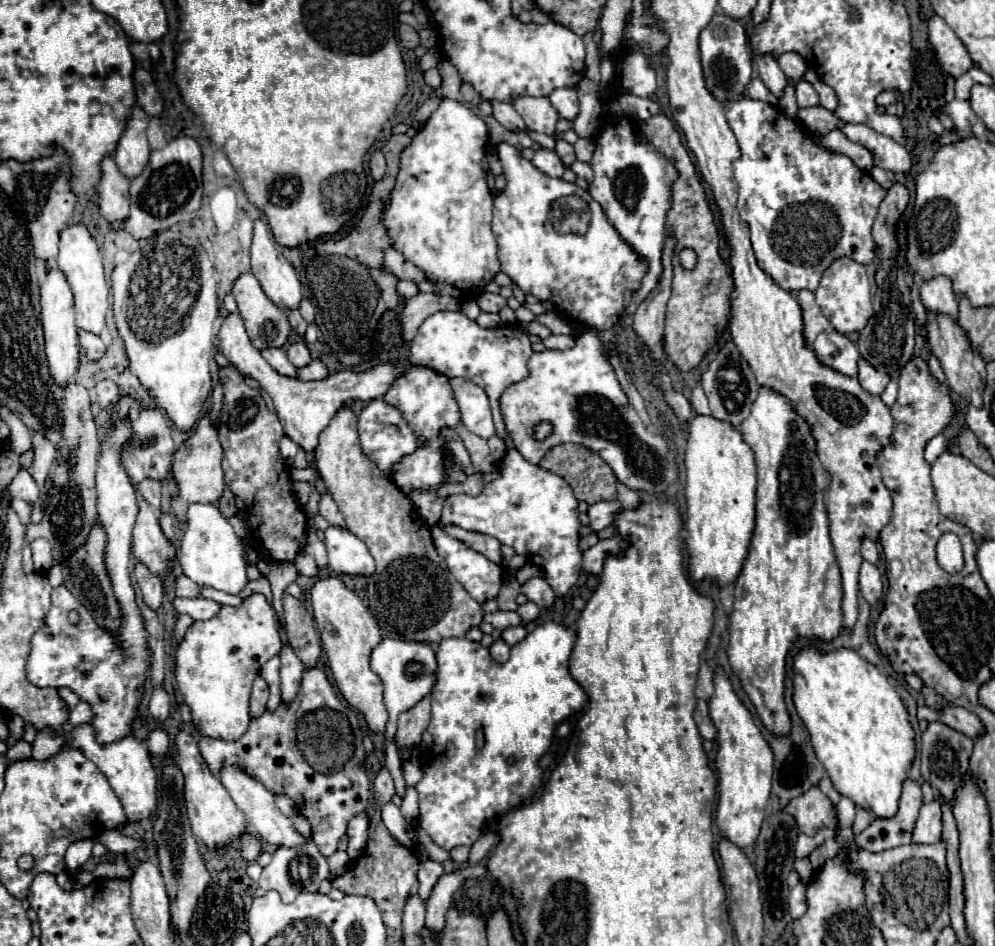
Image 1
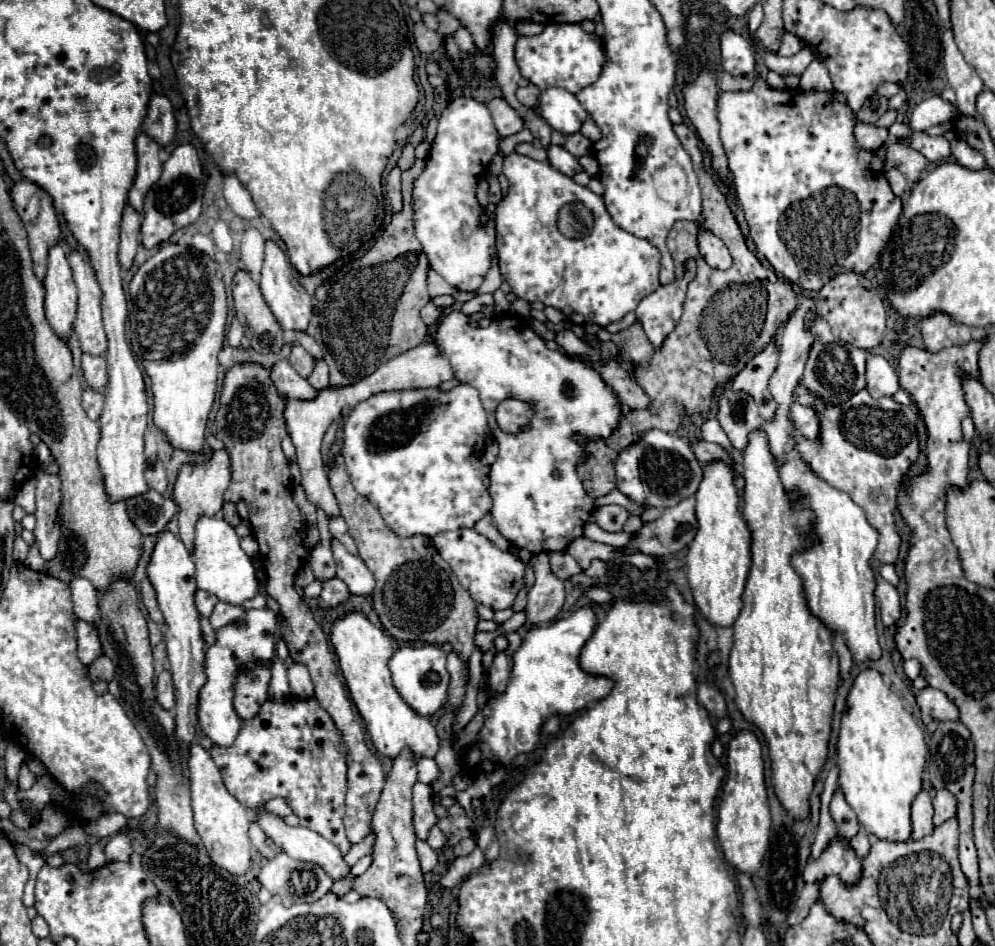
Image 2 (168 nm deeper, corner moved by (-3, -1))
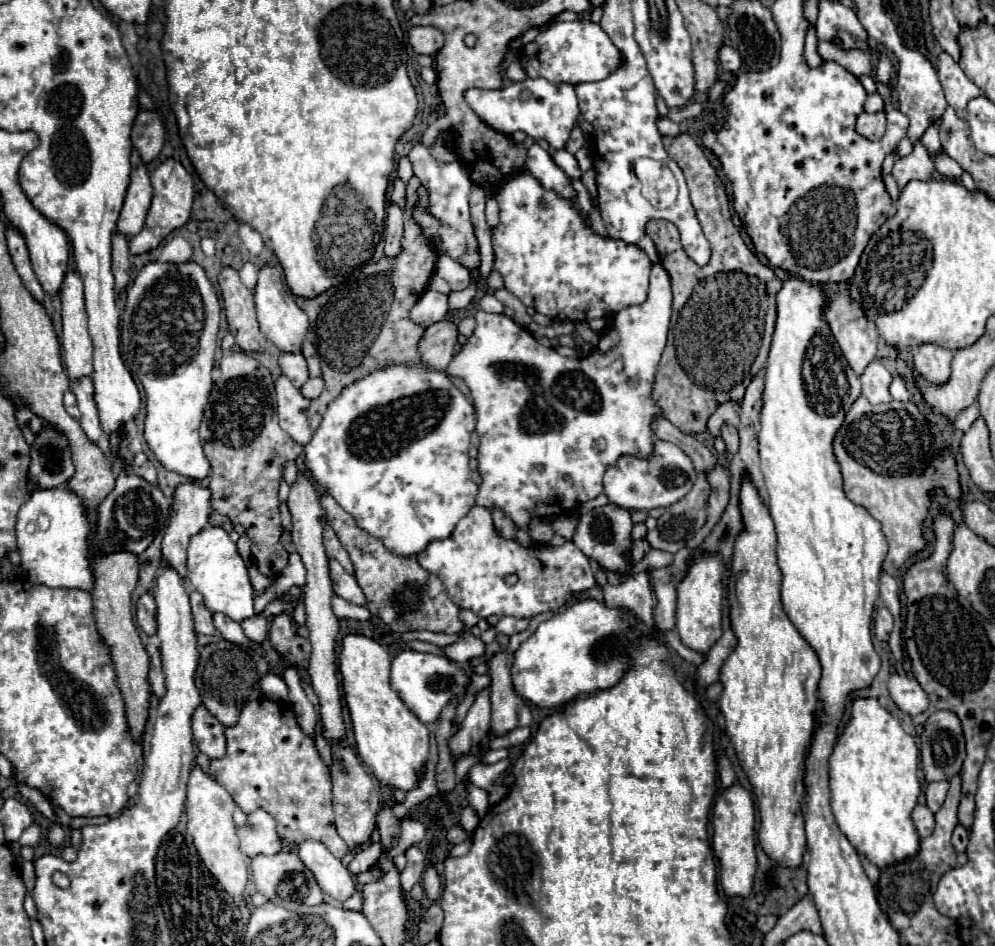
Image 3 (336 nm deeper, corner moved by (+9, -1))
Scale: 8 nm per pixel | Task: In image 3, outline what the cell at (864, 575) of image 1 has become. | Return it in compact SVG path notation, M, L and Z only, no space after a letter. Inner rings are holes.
M880 605L876 609L876 617L874 617L874 635L876 635L876 639L888 641L892 625L894 625L894 617L890 615L890 611L888 611L886 605Z

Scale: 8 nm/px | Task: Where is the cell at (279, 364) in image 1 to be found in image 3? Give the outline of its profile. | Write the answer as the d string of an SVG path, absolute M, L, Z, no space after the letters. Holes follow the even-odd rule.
M280 375L276 379L276 397L278 397L278 417L280 427L300 445L306 445L312 439L312 431L308 427L306 411L310 405L310 399L306 399L298 387L286 379L286 375Z

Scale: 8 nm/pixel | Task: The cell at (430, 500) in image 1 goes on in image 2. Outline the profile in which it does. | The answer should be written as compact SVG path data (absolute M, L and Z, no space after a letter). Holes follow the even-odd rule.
M458 385L450 391L408 389L382 391L352 407L344 421L344 437L340 453L354 489L374 503L386 525L400 537L424 535L434 537L444 531L474 527L492 507L488 489L480 477L480 451L490 437L486 411L478 391L470 385Z

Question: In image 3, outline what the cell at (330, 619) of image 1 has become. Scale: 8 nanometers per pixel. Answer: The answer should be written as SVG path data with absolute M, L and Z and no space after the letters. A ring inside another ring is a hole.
M348 633L342 639L338 657L344 699L352 717L356 751L374 777L392 789L410 791L418 785L416 771L426 763L430 751L430 733L424 723L390 689L390 653L374 639Z

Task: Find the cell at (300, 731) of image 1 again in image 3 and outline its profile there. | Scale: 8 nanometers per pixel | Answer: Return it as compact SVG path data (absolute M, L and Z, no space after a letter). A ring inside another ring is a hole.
M256 699L242 707L240 719L236 725L226 727L226 755L222 759L212 759L208 775L214 777L234 799L234 803L244 811L252 813L256 809L268 811L276 819L276 829L282 841L300 843L306 839L322 841L338 859L348 853L346 843L338 837L332 817L332 781L328 765L322 761L316 743L308 737L302 727L298 725L292 709L288 705L270 701L270 699Z

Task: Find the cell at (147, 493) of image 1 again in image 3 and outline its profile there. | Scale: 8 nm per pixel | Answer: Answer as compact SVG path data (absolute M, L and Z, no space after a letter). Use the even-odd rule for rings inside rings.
M138 453L138 455L134 457L132 471L134 471L134 475L138 475L138 477L146 479L148 483L156 485L156 469L154 469L154 465L152 465L152 461L148 459L146 453Z

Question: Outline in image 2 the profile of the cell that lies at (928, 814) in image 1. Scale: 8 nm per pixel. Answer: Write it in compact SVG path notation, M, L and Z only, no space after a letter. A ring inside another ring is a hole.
M940 789L936 797L932 799L932 803L934 803L934 825L936 827L956 813L956 797L948 789Z

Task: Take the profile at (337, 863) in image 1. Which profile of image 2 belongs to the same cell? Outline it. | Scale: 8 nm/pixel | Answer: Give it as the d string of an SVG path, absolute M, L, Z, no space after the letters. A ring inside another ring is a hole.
M368 835L364 841L356 843L356 845L348 851L348 855L344 857L344 859L346 859L346 863L350 863L350 867L352 867L360 857L364 857L364 855L372 853L372 849L374 849L374 841L376 841L376 835Z

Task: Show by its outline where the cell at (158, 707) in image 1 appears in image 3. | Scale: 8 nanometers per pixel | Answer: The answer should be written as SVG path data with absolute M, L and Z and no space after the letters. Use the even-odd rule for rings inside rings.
M152 637L152 643L148 645L148 653L150 653L150 671L148 671L148 683L152 687L152 693L162 699L166 693L164 687L164 673L162 673L162 663L160 663L160 651L158 651L158 639Z

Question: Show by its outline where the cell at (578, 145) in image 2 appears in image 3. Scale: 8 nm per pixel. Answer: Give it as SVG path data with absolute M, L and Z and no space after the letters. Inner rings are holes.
M574 127L572 135L570 135L568 143L566 143L566 151L576 153L578 149L582 149L582 147L584 147L584 143L586 143L586 135L580 131L580 127Z

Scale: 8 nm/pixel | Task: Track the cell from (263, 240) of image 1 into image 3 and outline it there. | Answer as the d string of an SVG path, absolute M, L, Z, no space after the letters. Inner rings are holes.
M264 265L258 271L258 283L254 289L254 301L256 301L256 311L258 311L258 323L260 331L266 335L270 343L274 343L280 351L290 351L296 353L302 349L302 341L308 329L308 317L306 313L296 305L294 295L284 283L282 269L276 265Z

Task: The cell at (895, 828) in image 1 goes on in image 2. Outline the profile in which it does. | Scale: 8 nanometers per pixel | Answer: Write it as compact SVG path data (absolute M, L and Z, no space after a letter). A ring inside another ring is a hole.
M922 791L916 801L912 803L912 839L922 839L926 835L930 835L934 831L934 823L932 823L932 815L934 815L934 809L932 809L932 801L928 797L926 791Z

